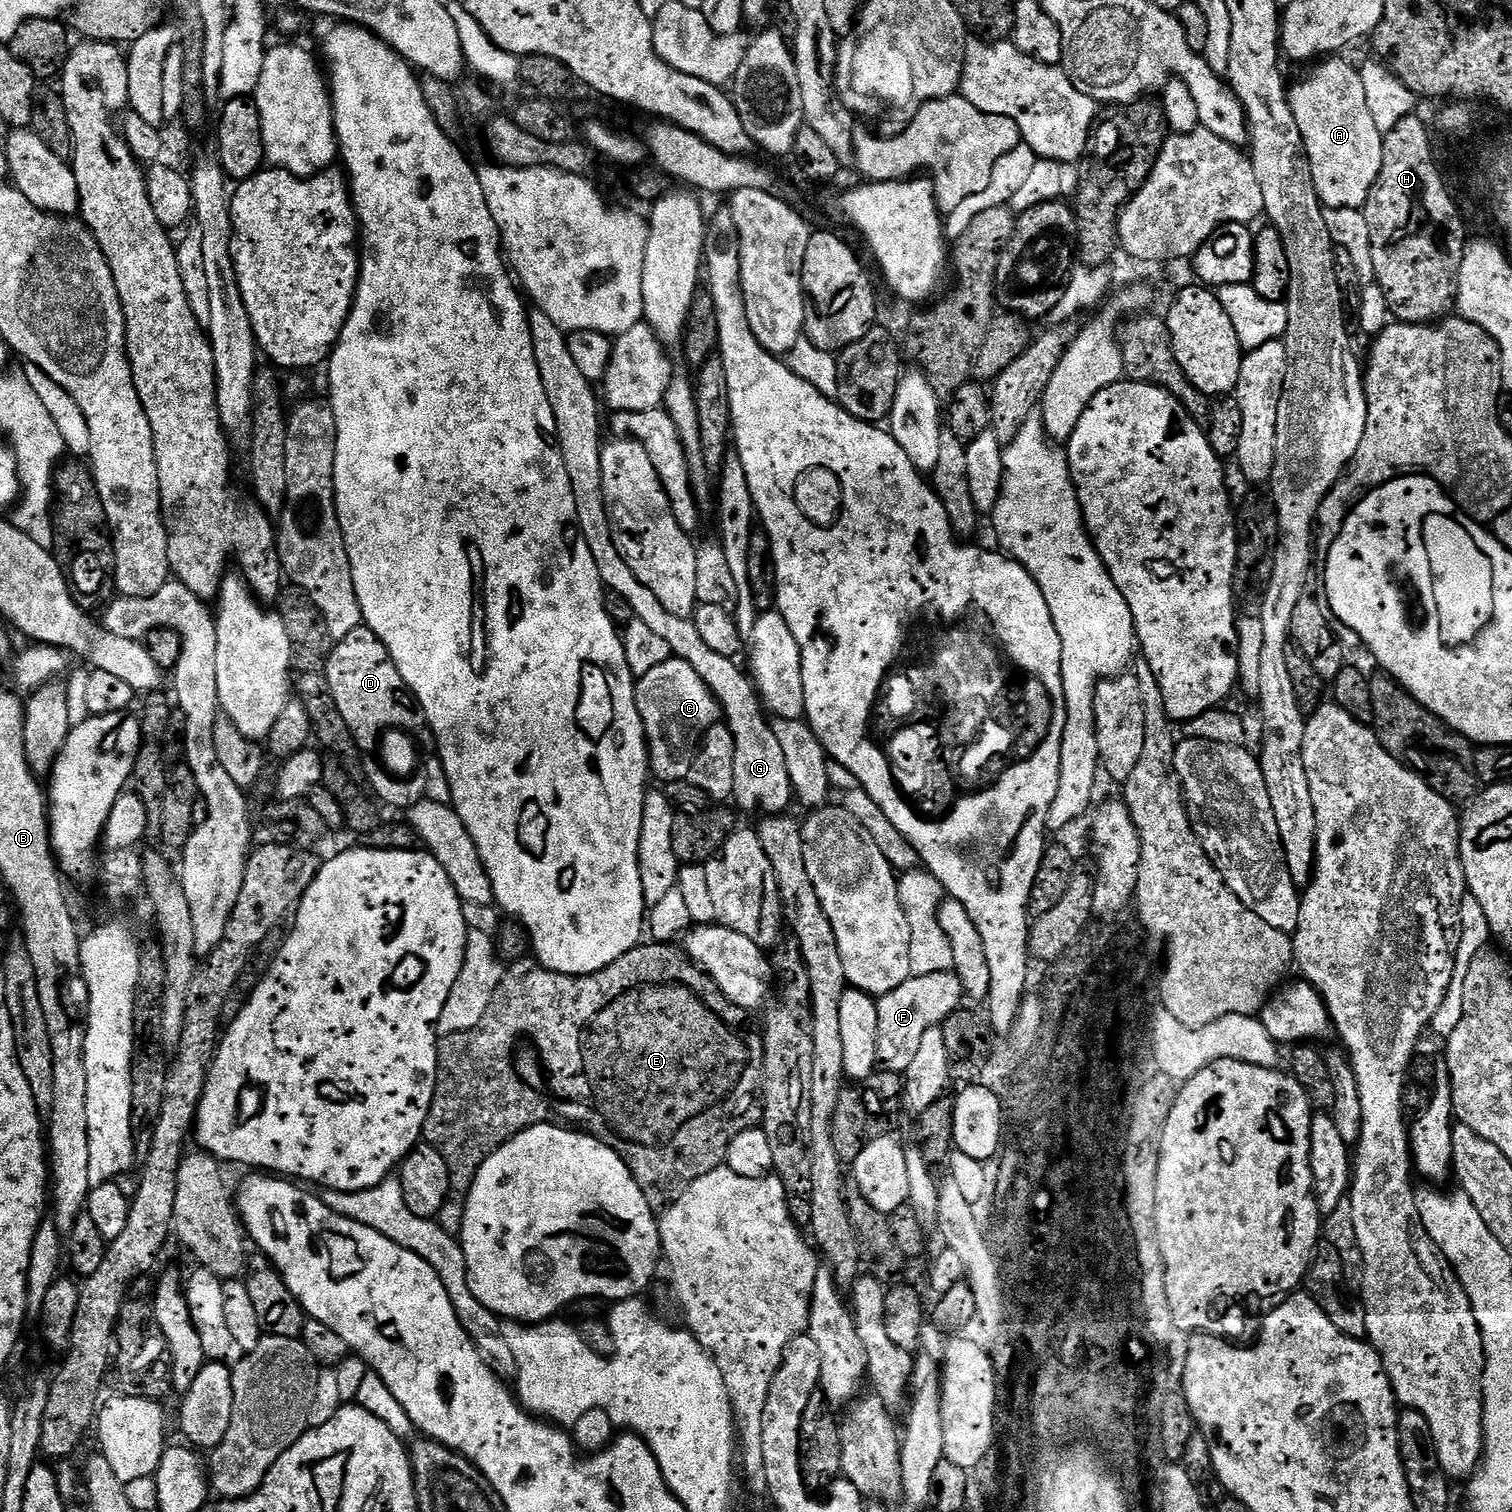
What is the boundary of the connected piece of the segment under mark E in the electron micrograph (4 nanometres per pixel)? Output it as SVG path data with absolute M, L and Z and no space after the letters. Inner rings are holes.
M641 942L626 954L622 954L622 958L618 958L610 966L589 976L558 974L549 968L539 967L532 958L509 963L498 990L494 990L494 998L486 1014L482 1014L482 1022L465 1032L439 1037L436 1045L436 1093L424 1123L423 1143L442 1154L450 1170L452 1192L466 1194L472 1189L472 1180L482 1162L486 1162L486 1158L490 1158L490 1154L494 1154L494 1150L501 1148L510 1137L527 1128L533 1128L535 1124L547 1124L555 1120L567 1122L569 1125L579 1126L589 1136L595 1136L607 1148L613 1148L631 1170L646 1202L653 1209L663 1210L678 1198L682 1198L686 1189L698 1182L702 1174L710 1174L710 1170L721 1167L727 1161L730 1142L734 1142L739 1132L757 1127L761 1123L762 1036L759 1031L751 1032L744 1025L748 1016L745 1009L731 1004L717 990L712 979L694 961L688 959L687 952L672 942Z

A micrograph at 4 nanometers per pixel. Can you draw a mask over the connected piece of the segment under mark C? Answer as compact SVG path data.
M672 657L637 679L635 705L648 739L648 767L651 775L666 783L687 781L692 757L704 735L721 719L720 703L702 678L684 659Z

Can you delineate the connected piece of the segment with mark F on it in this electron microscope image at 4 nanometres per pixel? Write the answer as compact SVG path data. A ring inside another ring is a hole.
M955 971L942 974L926 974L925 976L909 976L902 986L890 990L890 994L876 1000L876 1025L878 1026L878 1054L877 1061L882 1065L883 1071L907 1073L910 1062L914 1062L914 1054L918 1054L918 1042L926 1030L943 1025L944 1019L950 1013L961 1007L960 999L965 999L964 982L956 977Z

